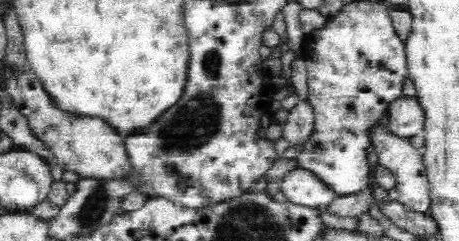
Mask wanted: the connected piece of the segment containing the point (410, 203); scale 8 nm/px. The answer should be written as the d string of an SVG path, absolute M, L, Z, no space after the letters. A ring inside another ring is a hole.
M378 125L373 130L373 149L377 151L379 163L394 175L395 188L398 190L400 203L411 212L428 214L431 210L429 182L422 150L410 145L409 139L393 135L387 128Z

